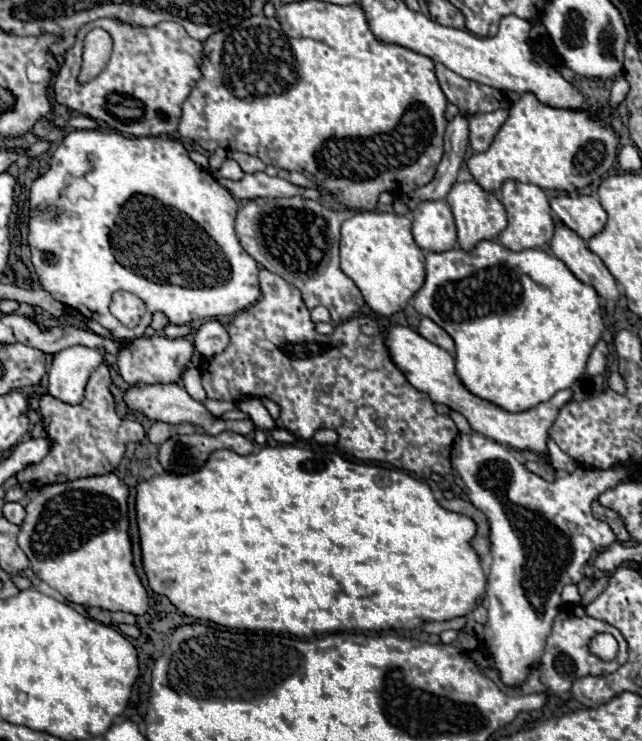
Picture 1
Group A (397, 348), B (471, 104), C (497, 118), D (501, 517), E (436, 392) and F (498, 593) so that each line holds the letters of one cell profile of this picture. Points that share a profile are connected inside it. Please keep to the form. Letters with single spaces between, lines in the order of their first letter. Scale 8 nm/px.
A E
B
C
D F

